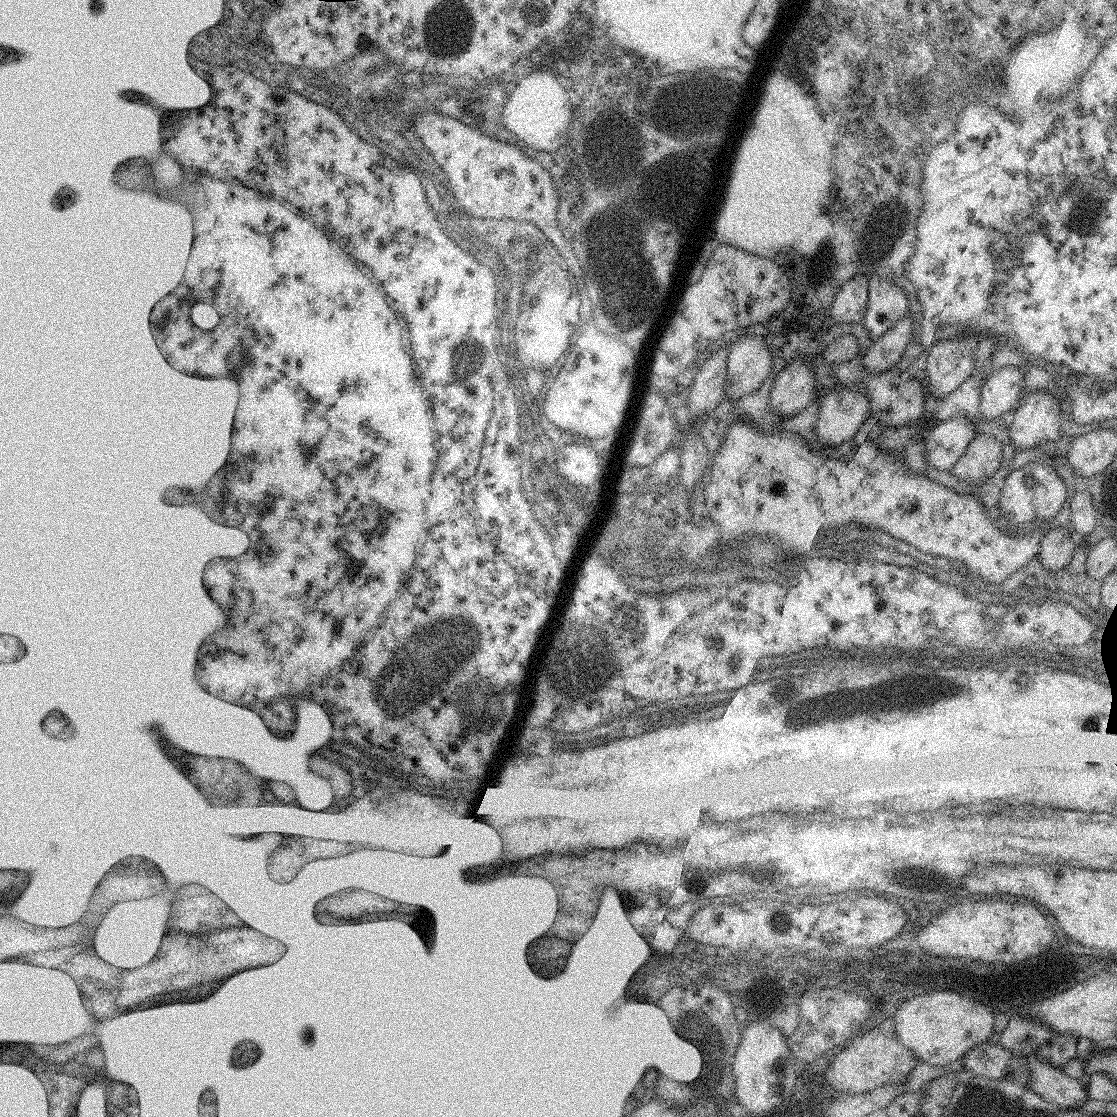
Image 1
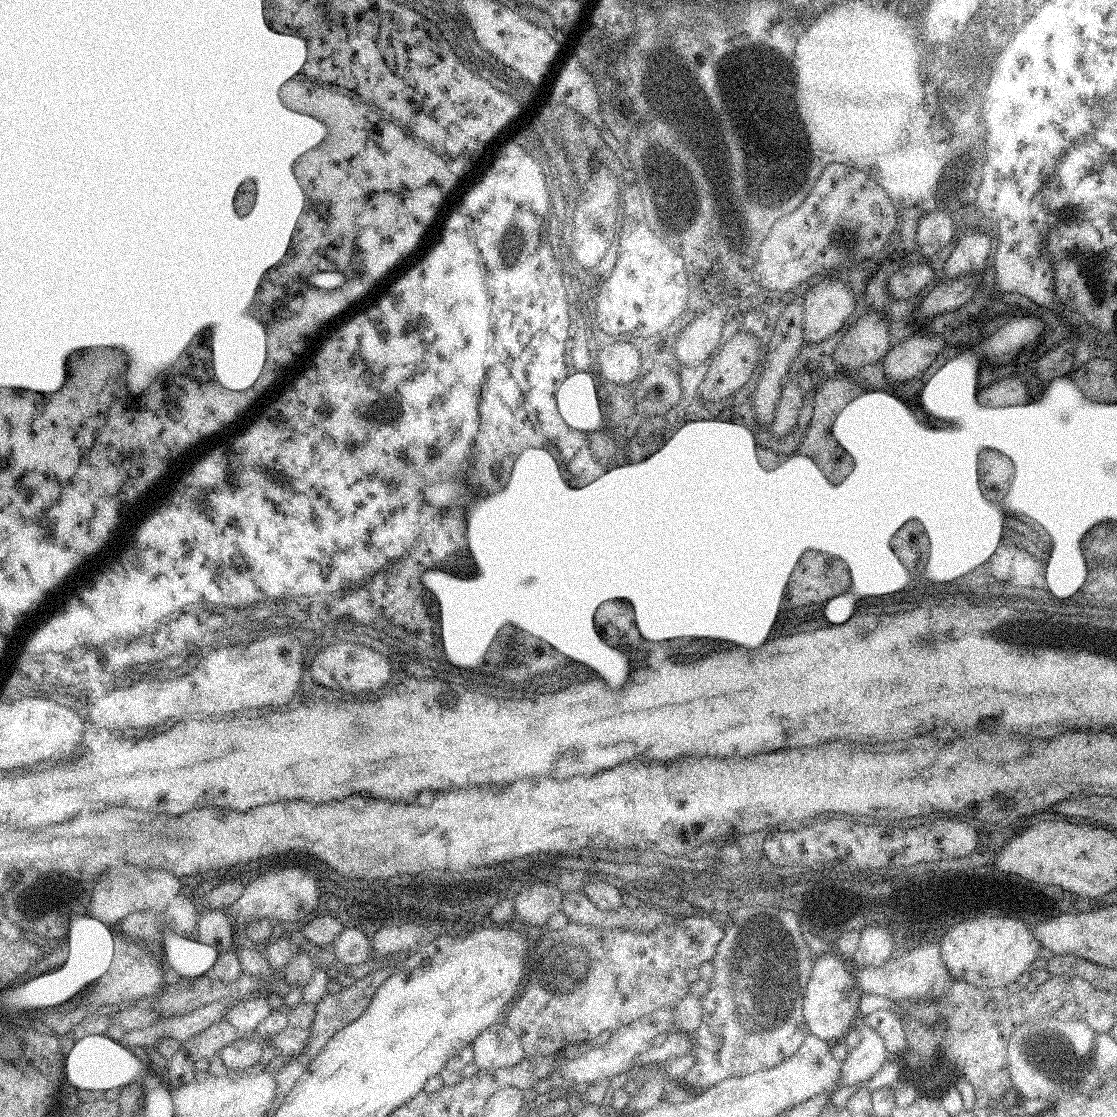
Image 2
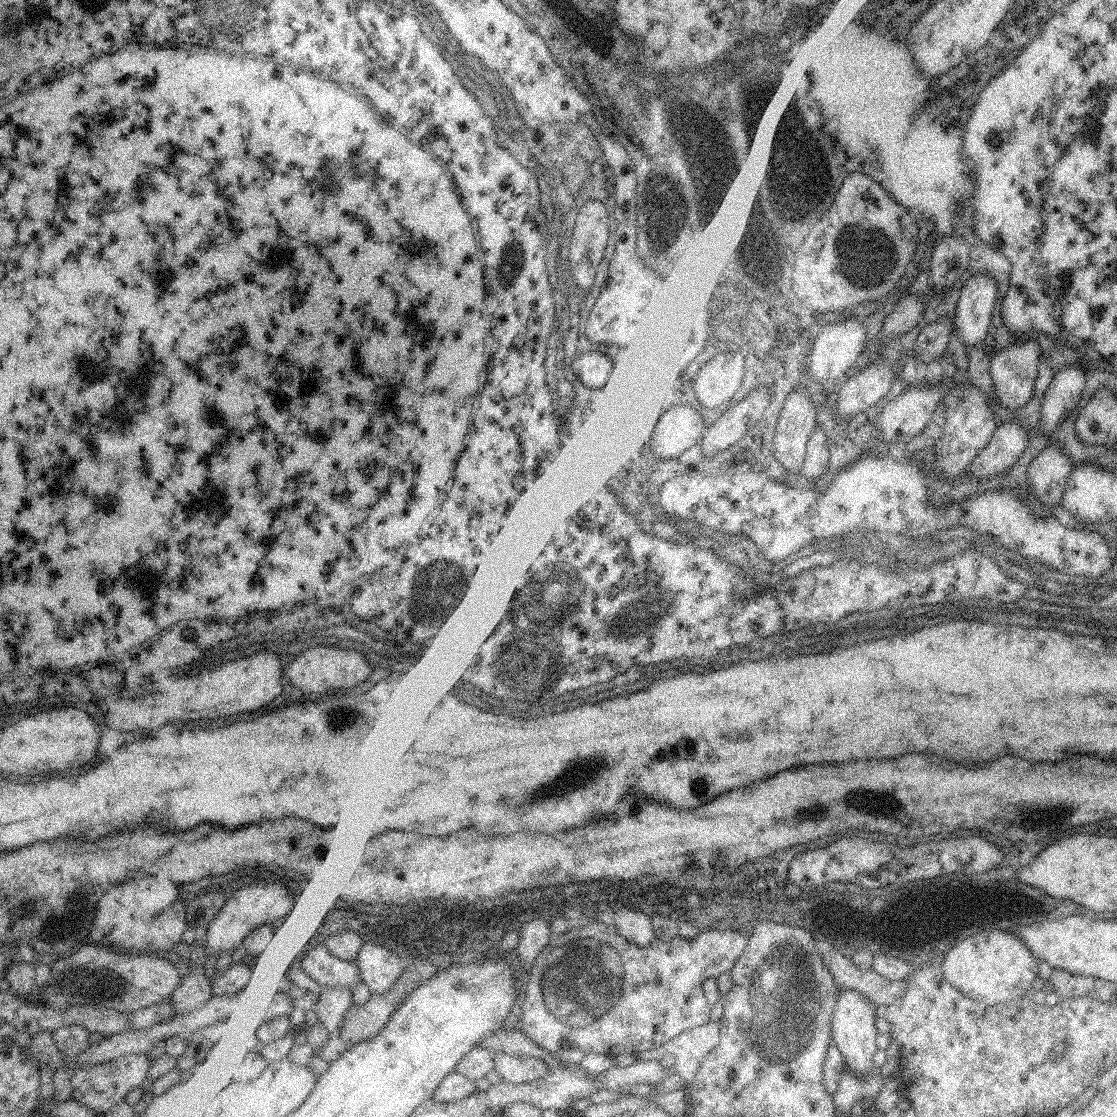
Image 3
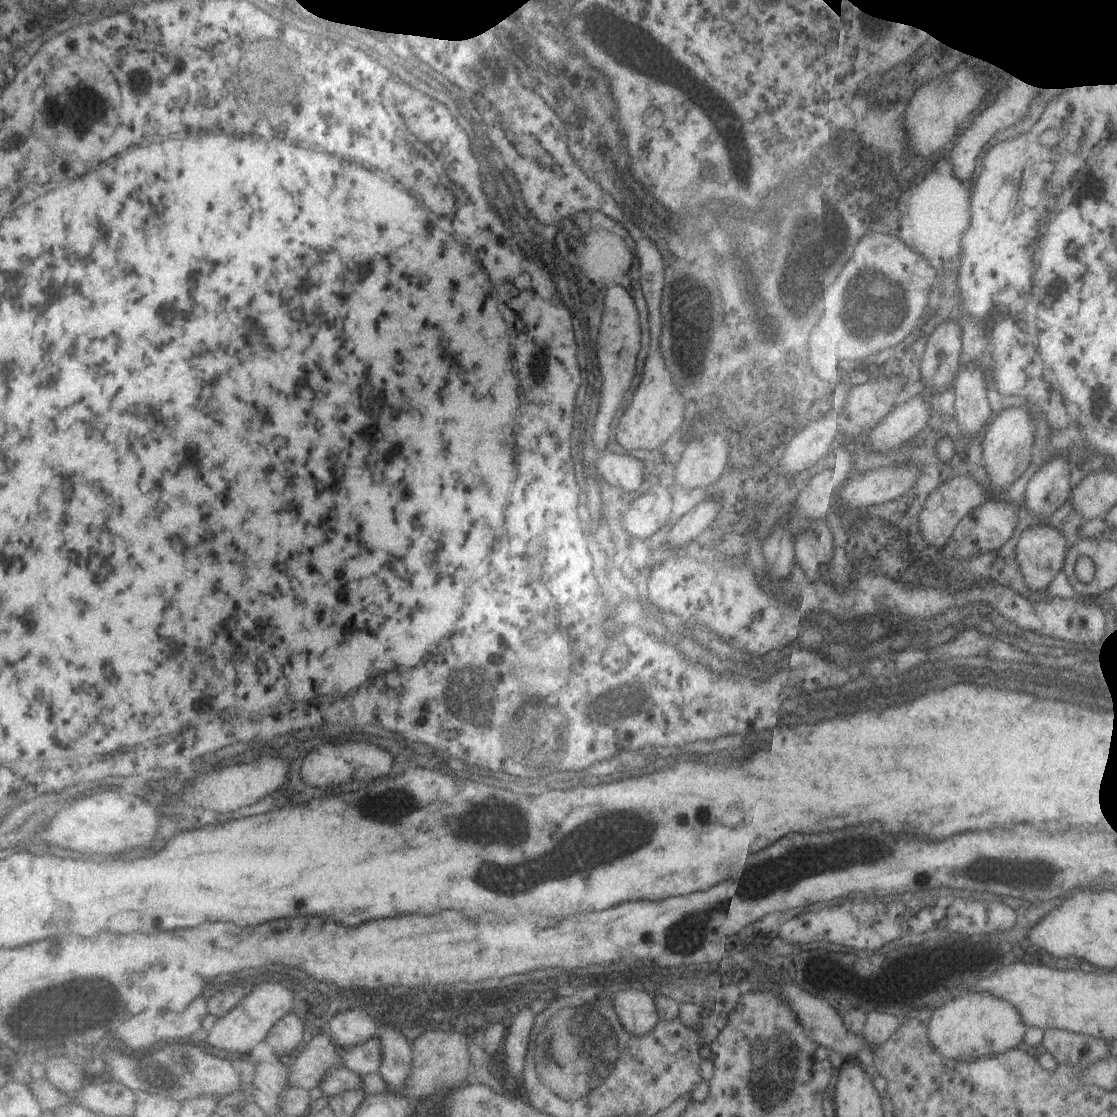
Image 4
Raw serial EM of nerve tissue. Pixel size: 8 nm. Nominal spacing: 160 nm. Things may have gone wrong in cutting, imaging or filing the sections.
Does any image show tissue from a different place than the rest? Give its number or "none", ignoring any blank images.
none

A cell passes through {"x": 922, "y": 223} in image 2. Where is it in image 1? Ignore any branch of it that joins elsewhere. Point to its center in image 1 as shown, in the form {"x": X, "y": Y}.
{"x": 849, "y": 305}

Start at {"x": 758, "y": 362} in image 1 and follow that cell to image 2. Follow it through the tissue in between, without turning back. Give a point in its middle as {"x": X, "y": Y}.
{"x": 825, "y": 308}

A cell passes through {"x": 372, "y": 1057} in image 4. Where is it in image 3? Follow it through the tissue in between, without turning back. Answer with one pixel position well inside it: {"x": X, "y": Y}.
{"x": 325, "y": 969}

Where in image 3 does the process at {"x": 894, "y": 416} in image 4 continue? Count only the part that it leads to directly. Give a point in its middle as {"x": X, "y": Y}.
{"x": 933, "y": 339}

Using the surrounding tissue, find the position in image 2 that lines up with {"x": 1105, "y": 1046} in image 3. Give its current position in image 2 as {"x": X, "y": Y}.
{"x": 1090, "y": 1036}

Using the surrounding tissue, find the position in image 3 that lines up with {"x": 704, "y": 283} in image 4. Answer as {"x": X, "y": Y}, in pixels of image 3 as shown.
{"x": 672, "y": 195}

